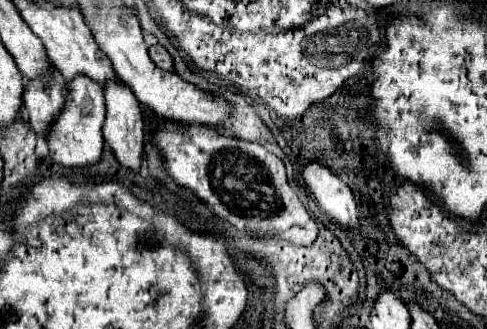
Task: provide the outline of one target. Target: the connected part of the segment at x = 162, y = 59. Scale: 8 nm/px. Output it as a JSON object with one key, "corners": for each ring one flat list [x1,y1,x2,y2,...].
{"corners":[[161,44,151,46,151,48,149,48,149,56,151,56,151,60,153,60,161,70,173,72,173,58,171,58,171,54,169,54]]}

